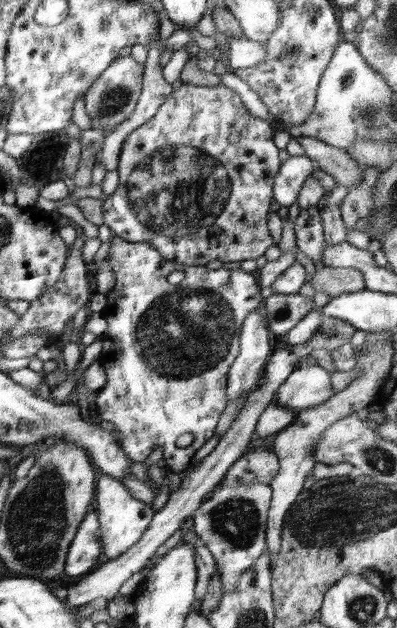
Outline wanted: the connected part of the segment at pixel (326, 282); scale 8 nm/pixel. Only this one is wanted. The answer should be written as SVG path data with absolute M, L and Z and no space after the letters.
M324 265L315 270L310 282L317 292L324 292L331 297L365 289L364 275L356 268L331 268Z

